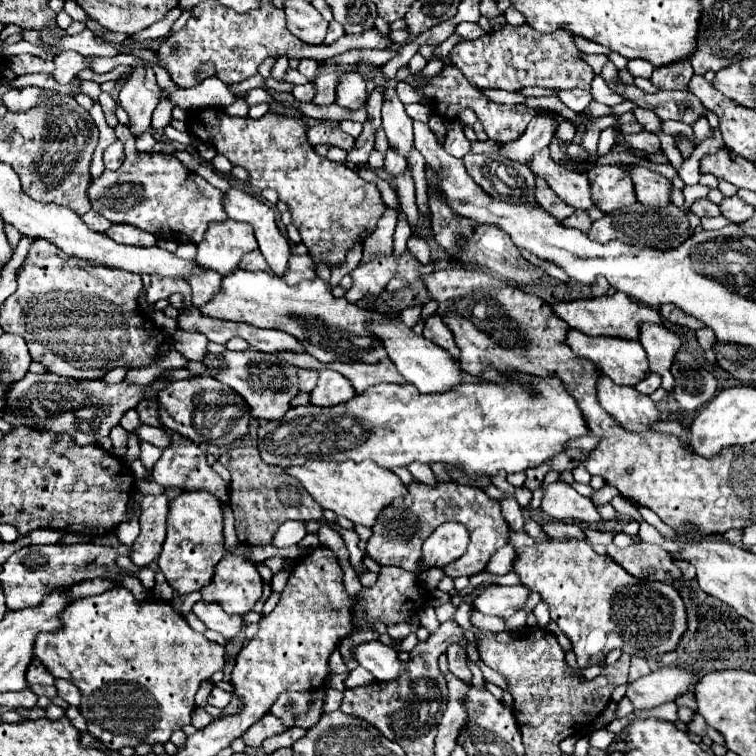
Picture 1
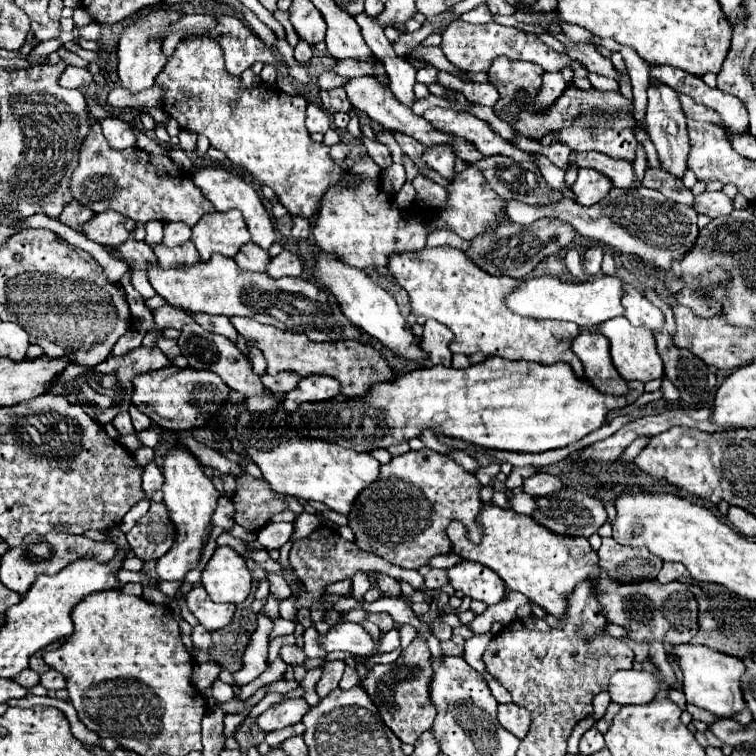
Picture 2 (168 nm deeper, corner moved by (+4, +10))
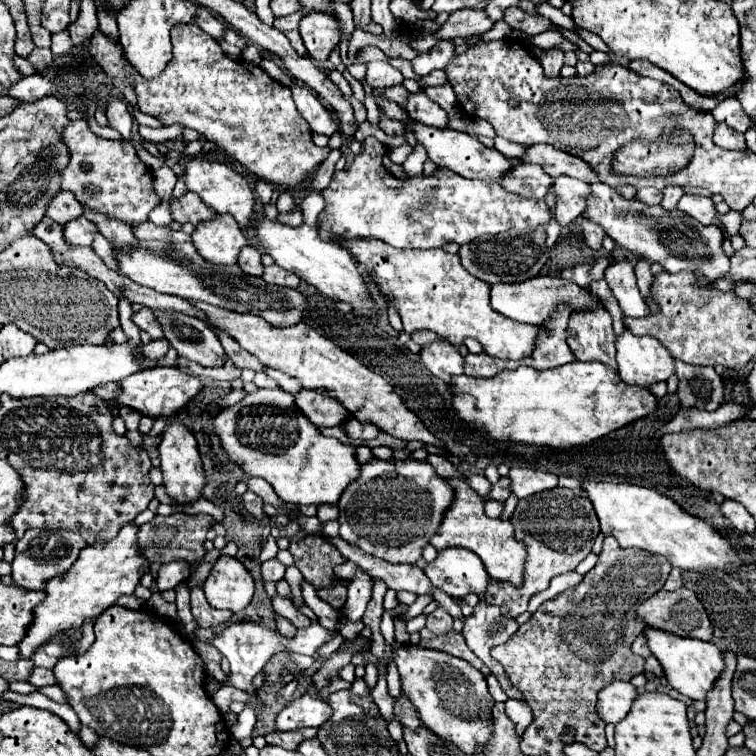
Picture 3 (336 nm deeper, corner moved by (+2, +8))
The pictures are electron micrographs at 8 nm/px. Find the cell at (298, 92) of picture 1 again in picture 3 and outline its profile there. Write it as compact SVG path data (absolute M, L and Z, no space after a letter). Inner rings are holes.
M372 61L368 63L368 71L366 71L366 77L362 79L364 85L370 85L374 89L382 87L394 87L394 85L402 85L404 77L400 71L396 71L392 65L388 63L382 63L382 61Z

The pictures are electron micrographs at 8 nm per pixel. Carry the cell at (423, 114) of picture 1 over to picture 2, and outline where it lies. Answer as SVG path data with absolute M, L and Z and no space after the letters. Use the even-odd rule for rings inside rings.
M432 107L424 111L422 115L426 121L430 121L436 129L444 133L454 133L458 137L464 137L476 145L478 151L484 155L506 155L512 157L514 161L532 161L530 153L524 153L498 137L486 121L476 119L468 113L458 113L452 109L442 109L442 107Z

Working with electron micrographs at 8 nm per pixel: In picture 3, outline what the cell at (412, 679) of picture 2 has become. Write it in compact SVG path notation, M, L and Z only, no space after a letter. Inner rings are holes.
M400 695L400 697L394 699L394 719L402 727L408 727L412 731L418 731L422 727L418 711L416 711L416 707L412 705L412 701L406 695Z

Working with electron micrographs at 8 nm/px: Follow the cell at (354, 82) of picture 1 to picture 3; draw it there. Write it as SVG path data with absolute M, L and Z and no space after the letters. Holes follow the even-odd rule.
M378 97L378 109L380 113L384 113L388 119L394 119L394 121L400 121L408 131L414 133L416 141L424 145L428 157L438 165L438 167L444 167L444 169L450 169L458 175L464 175L464 177L470 177L470 179L488 179L488 181L496 181L500 179L500 175L504 175L504 171L508 171L510 161L496 149L488 149L484 147L476 137L470 137L466 133L460 133L460 131L454 131L454 129L438 129L438 127L428 127L416 119L412 119L406 109L386 97Z

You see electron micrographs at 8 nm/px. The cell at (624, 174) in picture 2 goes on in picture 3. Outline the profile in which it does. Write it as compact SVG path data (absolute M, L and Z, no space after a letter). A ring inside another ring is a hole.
M532 145L528 147L524 161L528 163L538 163L552 179L558 179L562 175L592 183L598 181L598 173L594 171L592 165L584 163L584 159L568 155L556 147L550 145Z

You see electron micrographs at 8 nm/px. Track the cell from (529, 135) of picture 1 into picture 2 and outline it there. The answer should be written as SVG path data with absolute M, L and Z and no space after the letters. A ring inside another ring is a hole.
M560 71L558 73L544 73L544 83L542 83L542 89L536 97L536 107L540 111L548 109L562 95L564 89L566 89L566 81Z

